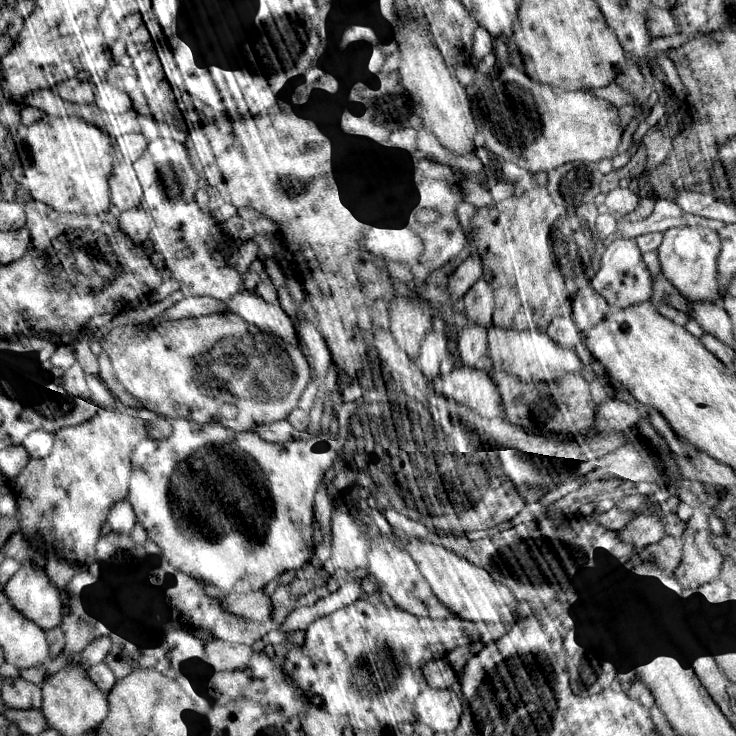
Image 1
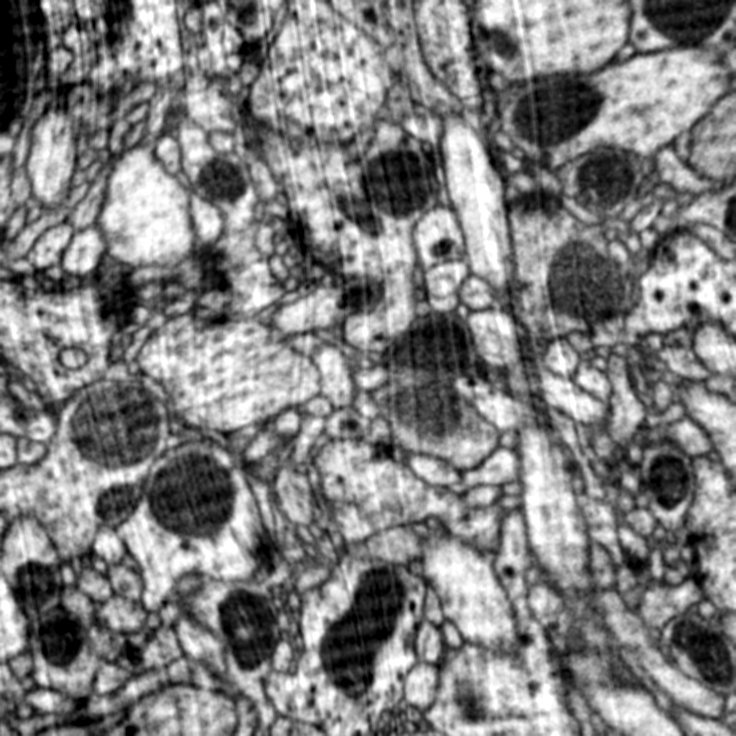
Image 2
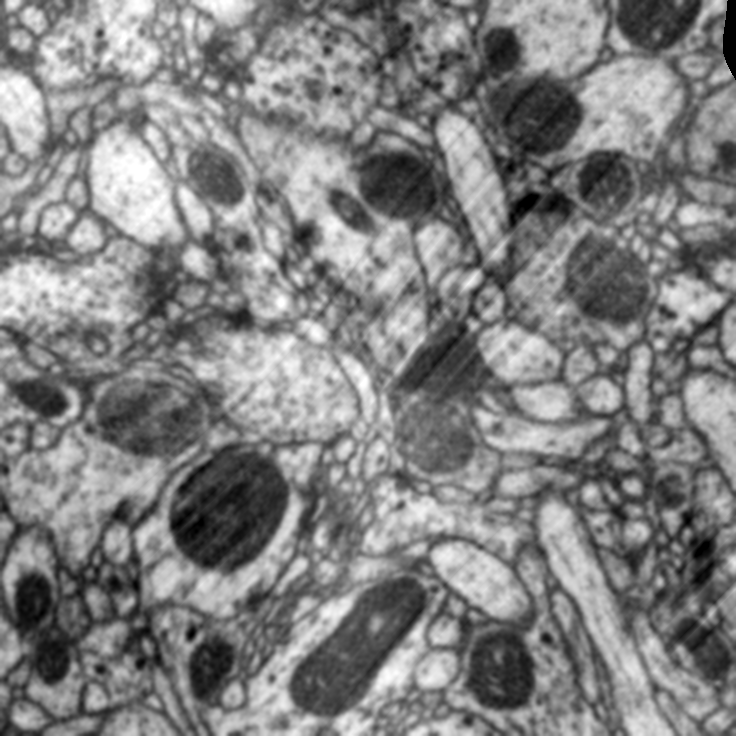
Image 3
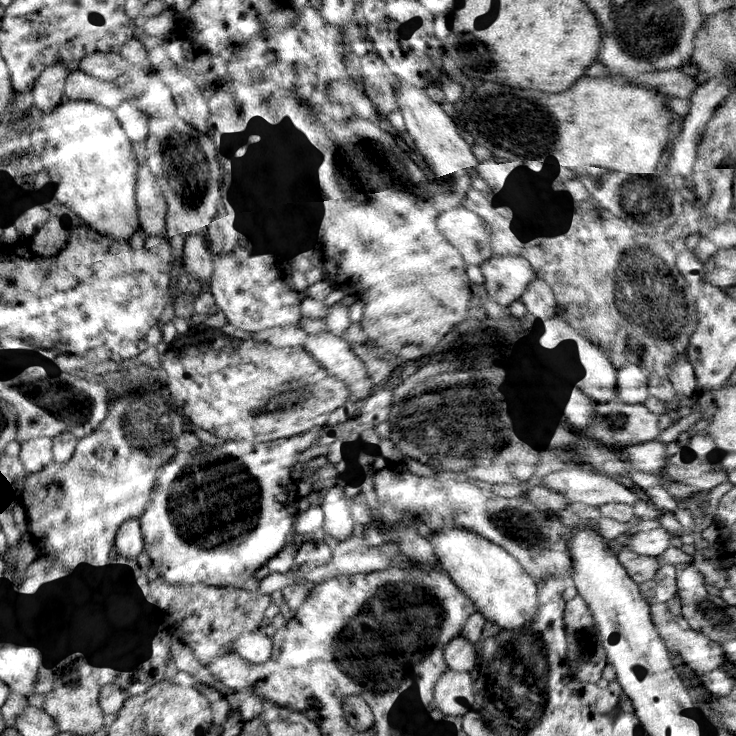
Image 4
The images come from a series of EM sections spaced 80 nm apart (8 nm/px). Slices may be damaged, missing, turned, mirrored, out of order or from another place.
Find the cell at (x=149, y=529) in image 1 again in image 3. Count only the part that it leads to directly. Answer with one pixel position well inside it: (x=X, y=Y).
(x=235, y=526)

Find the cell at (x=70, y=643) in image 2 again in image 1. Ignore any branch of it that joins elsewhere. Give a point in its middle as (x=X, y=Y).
(x=75, y=707)

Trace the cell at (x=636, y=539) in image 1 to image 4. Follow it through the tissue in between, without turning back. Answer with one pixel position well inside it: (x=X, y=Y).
(x=650, y=543)

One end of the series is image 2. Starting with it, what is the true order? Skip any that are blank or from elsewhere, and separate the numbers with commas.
2, 3, 4, 1

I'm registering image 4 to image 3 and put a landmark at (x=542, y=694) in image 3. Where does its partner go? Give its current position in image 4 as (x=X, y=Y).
(x=552, y=700)

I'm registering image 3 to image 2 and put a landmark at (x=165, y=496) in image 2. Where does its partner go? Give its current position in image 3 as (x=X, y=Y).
(x=199, y=508)

